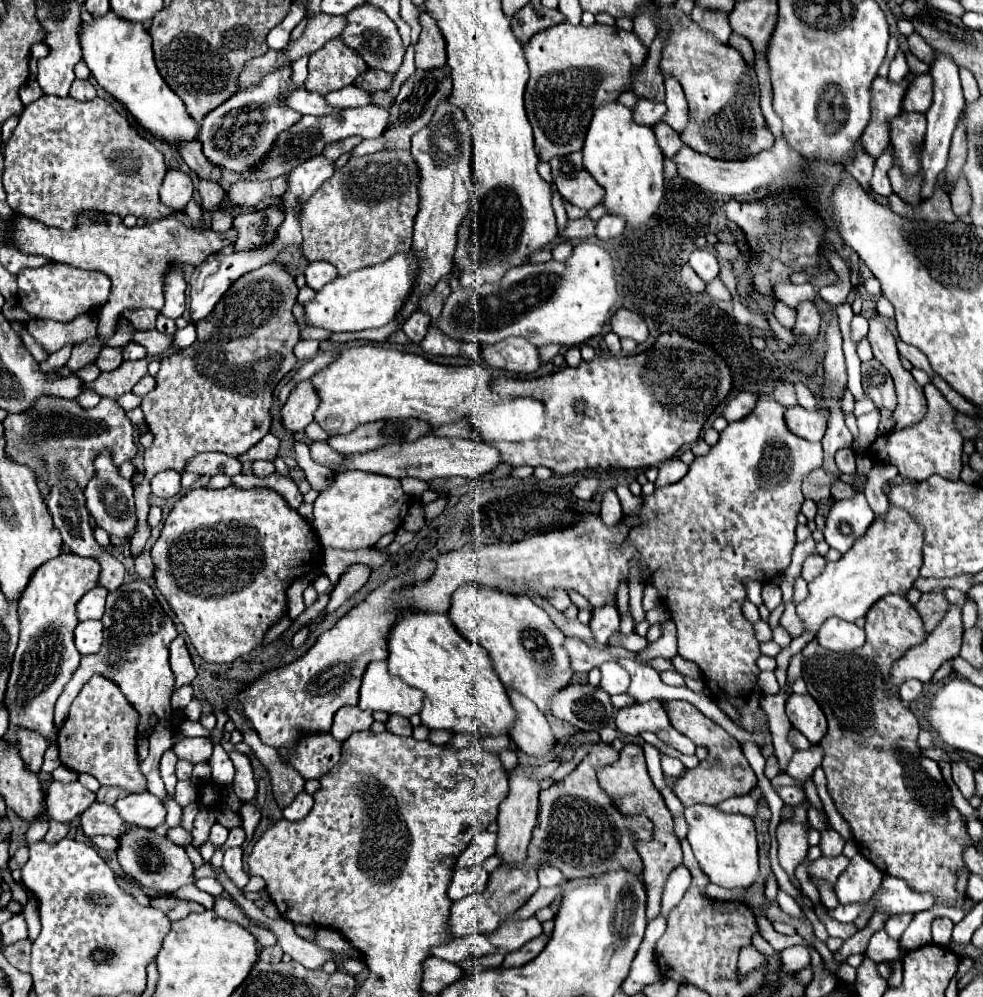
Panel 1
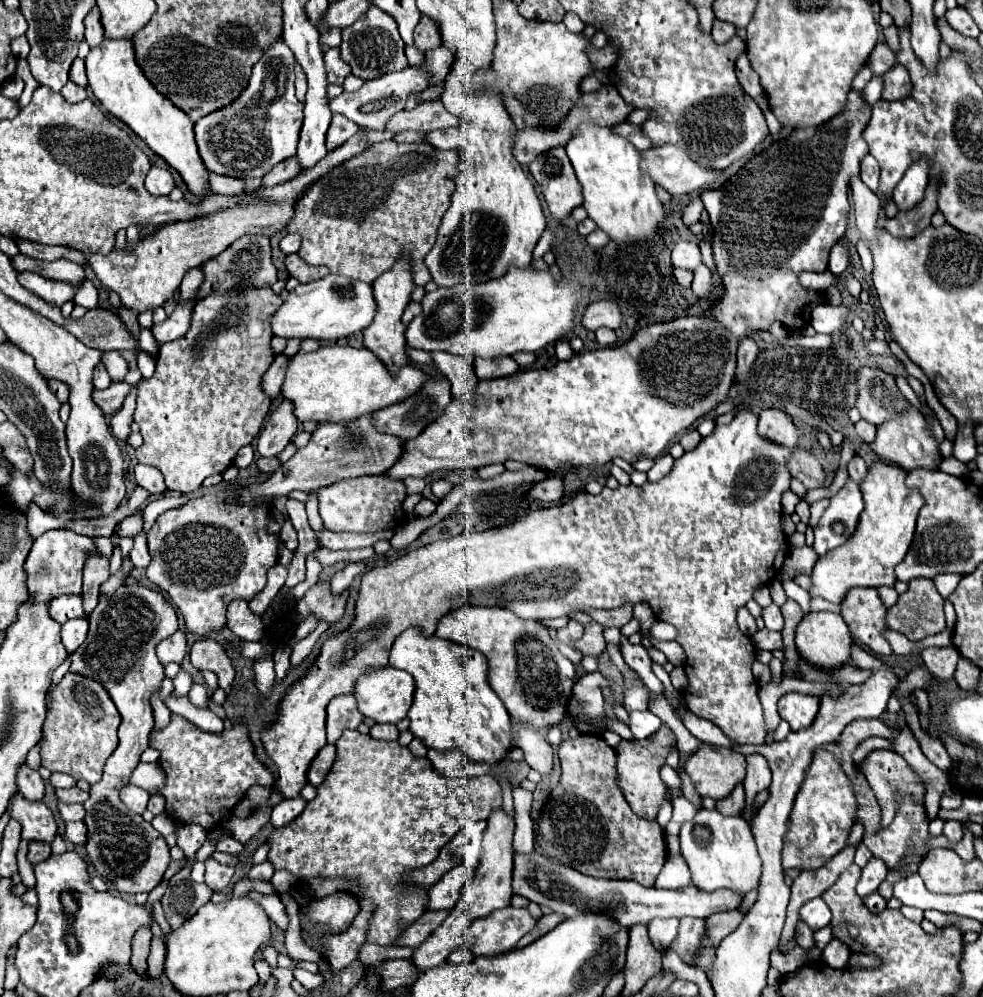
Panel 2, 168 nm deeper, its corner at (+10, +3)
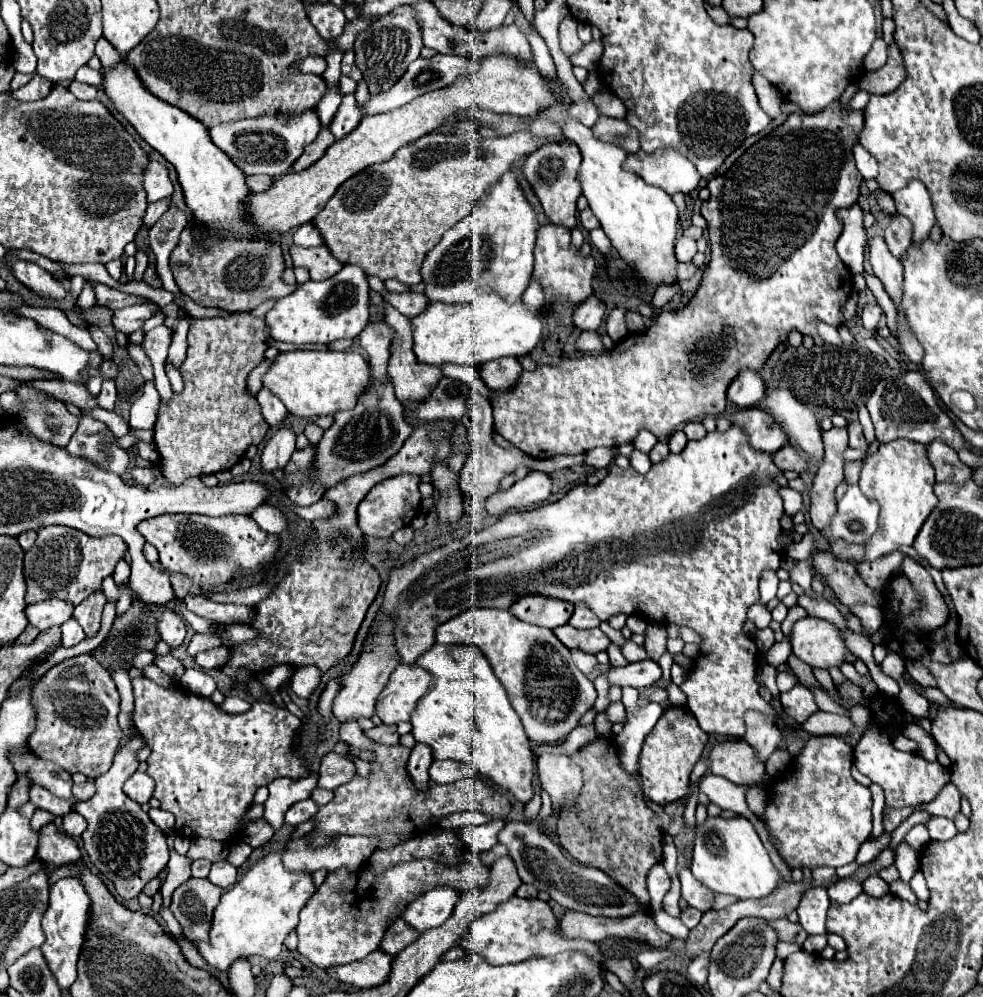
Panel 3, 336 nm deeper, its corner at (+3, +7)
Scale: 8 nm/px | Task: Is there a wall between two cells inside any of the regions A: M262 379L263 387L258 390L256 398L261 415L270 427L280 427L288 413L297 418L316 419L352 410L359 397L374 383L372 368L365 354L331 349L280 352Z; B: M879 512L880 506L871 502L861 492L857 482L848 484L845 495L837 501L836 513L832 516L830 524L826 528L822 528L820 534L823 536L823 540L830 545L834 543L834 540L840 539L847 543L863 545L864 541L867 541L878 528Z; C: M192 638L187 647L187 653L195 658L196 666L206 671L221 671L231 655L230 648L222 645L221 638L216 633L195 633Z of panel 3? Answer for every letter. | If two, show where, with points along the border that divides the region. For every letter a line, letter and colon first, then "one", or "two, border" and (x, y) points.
A: two, border (263, 387), (269, 388), (288, 412)
B: one
C: two, border (222, 645), (211, 647), (193, 656)

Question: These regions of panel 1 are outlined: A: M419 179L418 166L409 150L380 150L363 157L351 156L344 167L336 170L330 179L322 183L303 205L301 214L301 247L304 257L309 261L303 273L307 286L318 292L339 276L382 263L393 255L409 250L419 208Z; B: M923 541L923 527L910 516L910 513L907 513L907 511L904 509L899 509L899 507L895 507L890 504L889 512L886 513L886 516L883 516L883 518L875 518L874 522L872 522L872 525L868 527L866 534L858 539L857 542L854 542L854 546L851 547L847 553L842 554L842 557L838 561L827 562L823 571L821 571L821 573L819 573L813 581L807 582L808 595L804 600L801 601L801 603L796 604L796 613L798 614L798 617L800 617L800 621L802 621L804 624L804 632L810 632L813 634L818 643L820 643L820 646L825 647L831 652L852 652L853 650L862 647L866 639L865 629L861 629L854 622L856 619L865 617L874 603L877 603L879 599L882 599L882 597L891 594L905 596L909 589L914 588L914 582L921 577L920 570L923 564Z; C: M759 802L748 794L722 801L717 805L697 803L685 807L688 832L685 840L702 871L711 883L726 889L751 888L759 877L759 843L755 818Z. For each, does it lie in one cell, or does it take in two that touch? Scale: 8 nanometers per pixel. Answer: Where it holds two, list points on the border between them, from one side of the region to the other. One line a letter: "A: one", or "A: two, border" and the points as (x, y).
A: two, border (309, 262), (312, 260), (326, 260), (339, 275)
B: two, border (853, 622), (843, 620), (837, 616), (831, 616), (817, 630), (816, 636)
C: two, border (718, 806), (725, 811), (746, 814), (754, 820)

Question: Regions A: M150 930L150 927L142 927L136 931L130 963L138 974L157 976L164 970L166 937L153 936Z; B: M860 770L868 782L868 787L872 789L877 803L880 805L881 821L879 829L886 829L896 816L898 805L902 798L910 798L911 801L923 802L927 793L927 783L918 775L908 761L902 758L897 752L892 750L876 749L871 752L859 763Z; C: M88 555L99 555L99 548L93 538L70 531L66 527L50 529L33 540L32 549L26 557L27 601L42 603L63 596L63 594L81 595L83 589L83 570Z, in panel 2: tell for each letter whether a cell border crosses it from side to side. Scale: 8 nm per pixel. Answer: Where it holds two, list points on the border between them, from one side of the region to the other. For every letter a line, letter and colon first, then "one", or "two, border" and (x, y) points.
A: two, border (153, 936), (150, 940), (146, 958), (147, 972)
B: one
C: one

